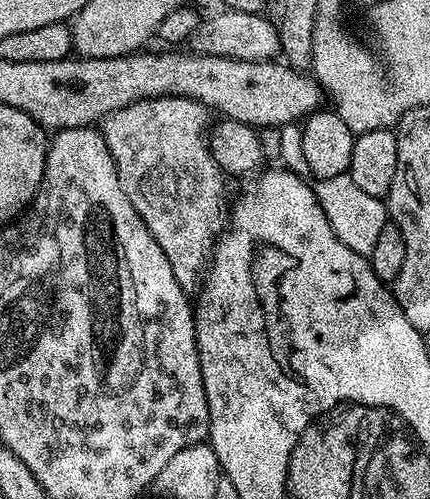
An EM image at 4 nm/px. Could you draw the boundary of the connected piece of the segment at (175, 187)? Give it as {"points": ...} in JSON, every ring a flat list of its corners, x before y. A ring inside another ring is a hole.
{"points":[[177,96,137,100,113,112,101,123,103,139,113,156,121,188,125,188,125,196,129,196,129,204,137,208,137,216,141,216,145,228,149,228,153,240,157,240,161,246,165,260,169,260,169,268,173,268,177,284,187,292,194,291,200,285,211,260,211,251,229,222,229,178,211,154,209,131,212,126,211,110,195,98]]}

